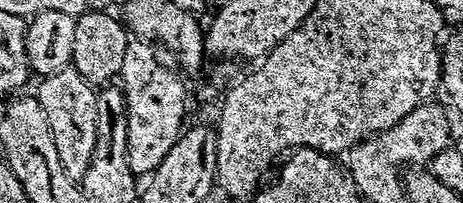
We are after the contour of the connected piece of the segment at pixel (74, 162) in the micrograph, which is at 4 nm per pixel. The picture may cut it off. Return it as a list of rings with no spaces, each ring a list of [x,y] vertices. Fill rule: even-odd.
[[[73,65],[46,76],[40,83],[43,84],[37,90],[37,98],[41,109],[45,109],[45,117],[53,133],[53,145],[57,145],[57,157],[61,157],[61,165],[65,165],[65,173],[69,173],[71,179],[82,181],[97,141],[96,88],[80,77]]]

